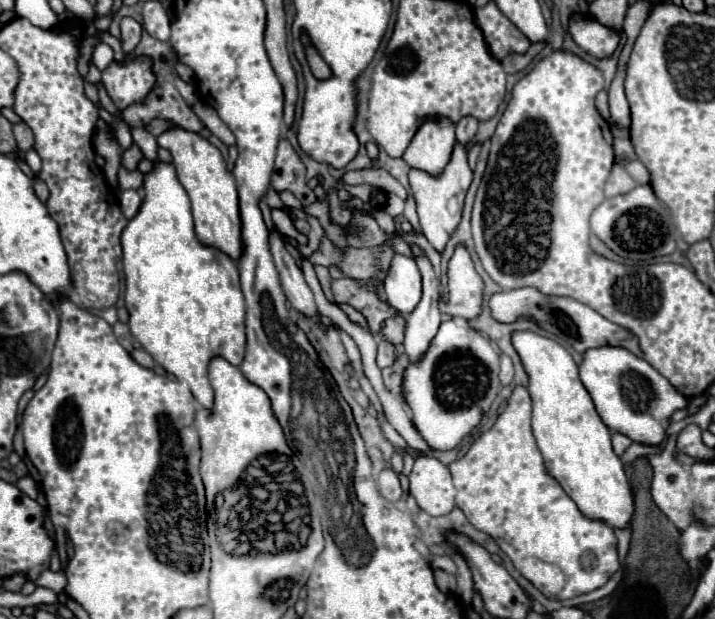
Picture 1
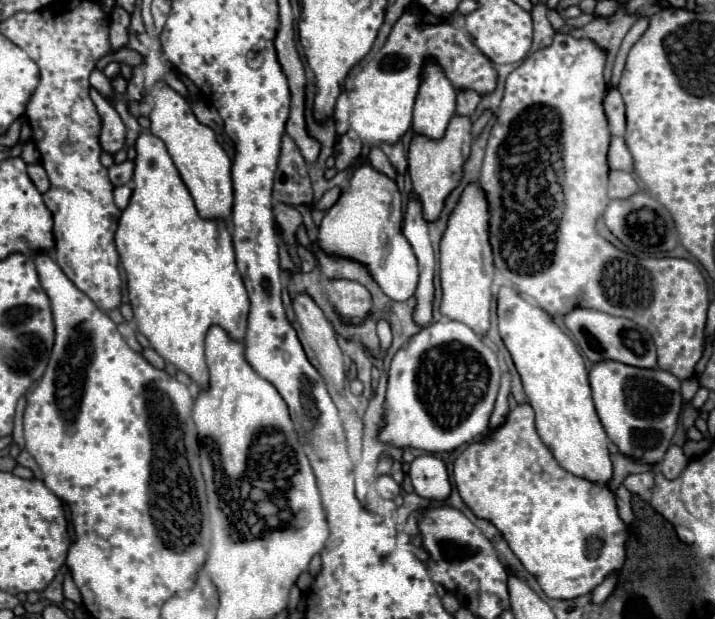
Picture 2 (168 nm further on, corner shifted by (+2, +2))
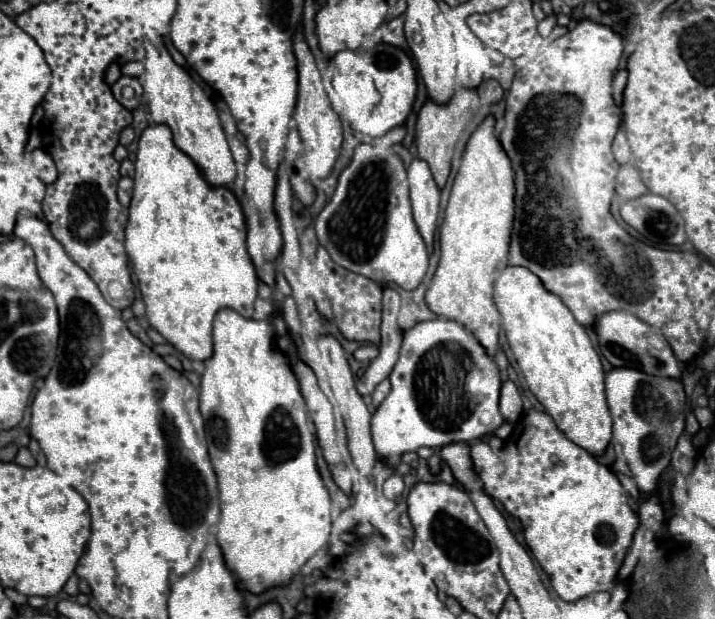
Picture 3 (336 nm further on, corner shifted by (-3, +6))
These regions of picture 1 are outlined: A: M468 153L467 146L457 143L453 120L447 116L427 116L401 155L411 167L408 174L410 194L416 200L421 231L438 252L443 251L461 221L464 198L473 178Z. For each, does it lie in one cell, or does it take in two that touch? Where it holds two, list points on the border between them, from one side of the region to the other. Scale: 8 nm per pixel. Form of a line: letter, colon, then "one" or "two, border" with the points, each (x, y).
A: two, border (456, 141), (445, 166), (437, 174), (431, 174), (421, 168), (411, 168)

